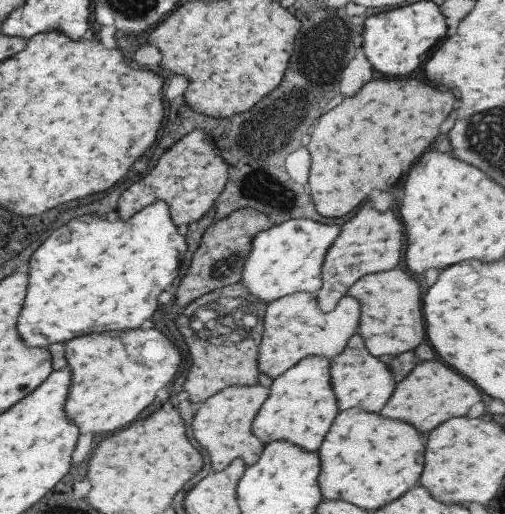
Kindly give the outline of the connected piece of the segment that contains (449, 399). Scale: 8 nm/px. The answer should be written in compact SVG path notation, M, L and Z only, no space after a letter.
M435 360L423 362L410 372L409 376L405 376L401 382L395 384L391 396L379 414L383 414L385 418L399 418L403 422L411 422L411 426L415 426L417 432L429 432L447 418L463 416L473 404L481 400L475 386L459 378L453 370L449 370L441 362Z

